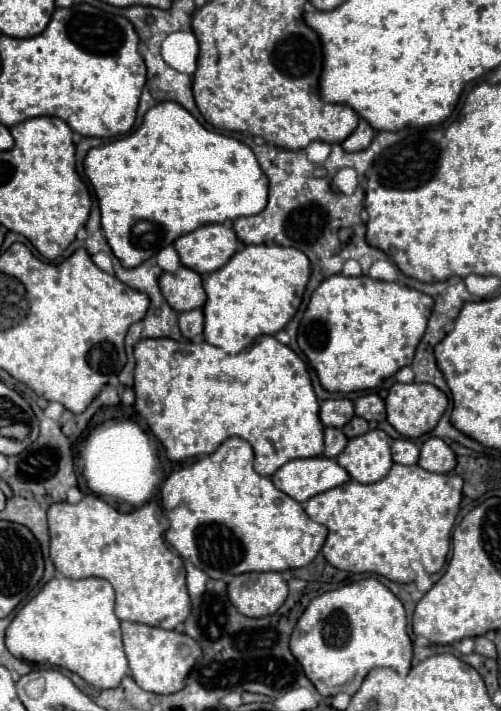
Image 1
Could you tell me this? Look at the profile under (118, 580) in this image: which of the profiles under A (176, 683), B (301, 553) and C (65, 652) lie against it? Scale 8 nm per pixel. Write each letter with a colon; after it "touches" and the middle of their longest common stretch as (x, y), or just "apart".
A: touches (147, 624)
B: touches (165, 531)
C: touches (96, 577)

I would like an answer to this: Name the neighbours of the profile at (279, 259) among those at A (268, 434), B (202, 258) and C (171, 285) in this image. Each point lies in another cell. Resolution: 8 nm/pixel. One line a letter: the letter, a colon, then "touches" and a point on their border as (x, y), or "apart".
A: touches (214, 345)
B: touches (224, 264)
C: touches (204, 291)

